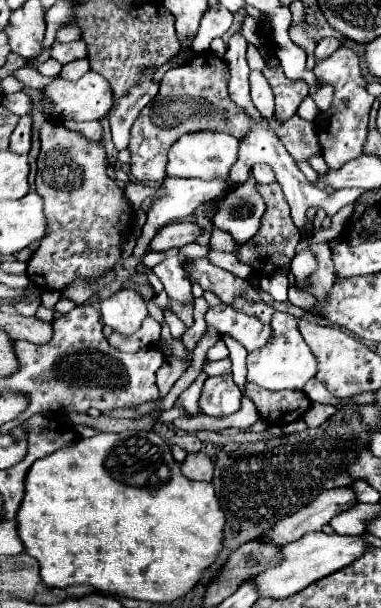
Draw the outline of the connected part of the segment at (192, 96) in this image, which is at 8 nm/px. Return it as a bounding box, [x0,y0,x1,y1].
[128,49,252,183]

